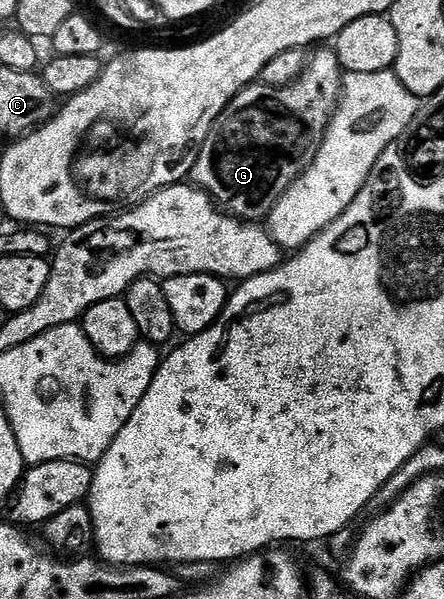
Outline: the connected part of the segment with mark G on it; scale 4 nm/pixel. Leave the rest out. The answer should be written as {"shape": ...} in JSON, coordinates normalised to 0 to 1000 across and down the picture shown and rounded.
{"shape":[[[723,78],[714,85],[707,95],[698,93],[689,100],[685,119],[651,142],[610,145],[586,139],[565,140],[538,152],[538,159],[511,172],[493,199],[484,199],[448,252],[448,265],[430,295],[444,314],[459,316],[516,361],[536,362],[541,369],[595,371],[610,359],[619,339],[628,339],[633,327],[687,290],[709,265],[732,230],[741,197],[759,180],[773,127],[768,107],[748,80]]]}

